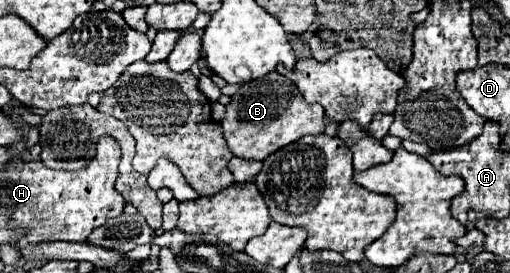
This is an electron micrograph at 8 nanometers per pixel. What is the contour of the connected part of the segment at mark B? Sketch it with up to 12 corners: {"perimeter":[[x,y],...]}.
{"perimeter":[[272,71],[220,121],[230,151],[262,161],[324,133],[322,105]]}

